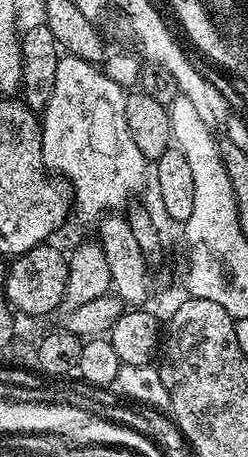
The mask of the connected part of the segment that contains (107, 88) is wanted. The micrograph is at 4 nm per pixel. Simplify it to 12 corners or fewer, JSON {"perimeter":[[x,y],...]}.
{"perimeter":[[61,55],[42,111],[45,169],[96,222],[129,203],[149,161],[125,89]]}

